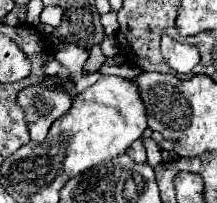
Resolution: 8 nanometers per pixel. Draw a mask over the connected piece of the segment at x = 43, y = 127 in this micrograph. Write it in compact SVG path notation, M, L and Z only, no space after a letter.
M52 75L44 77L44 81L36 85L28 85L18 91L16 105L24 109L30 139L36 143L42 143L48 135L50 125L72 107L72 97L60 89L64 81L68 81L66 75Z

